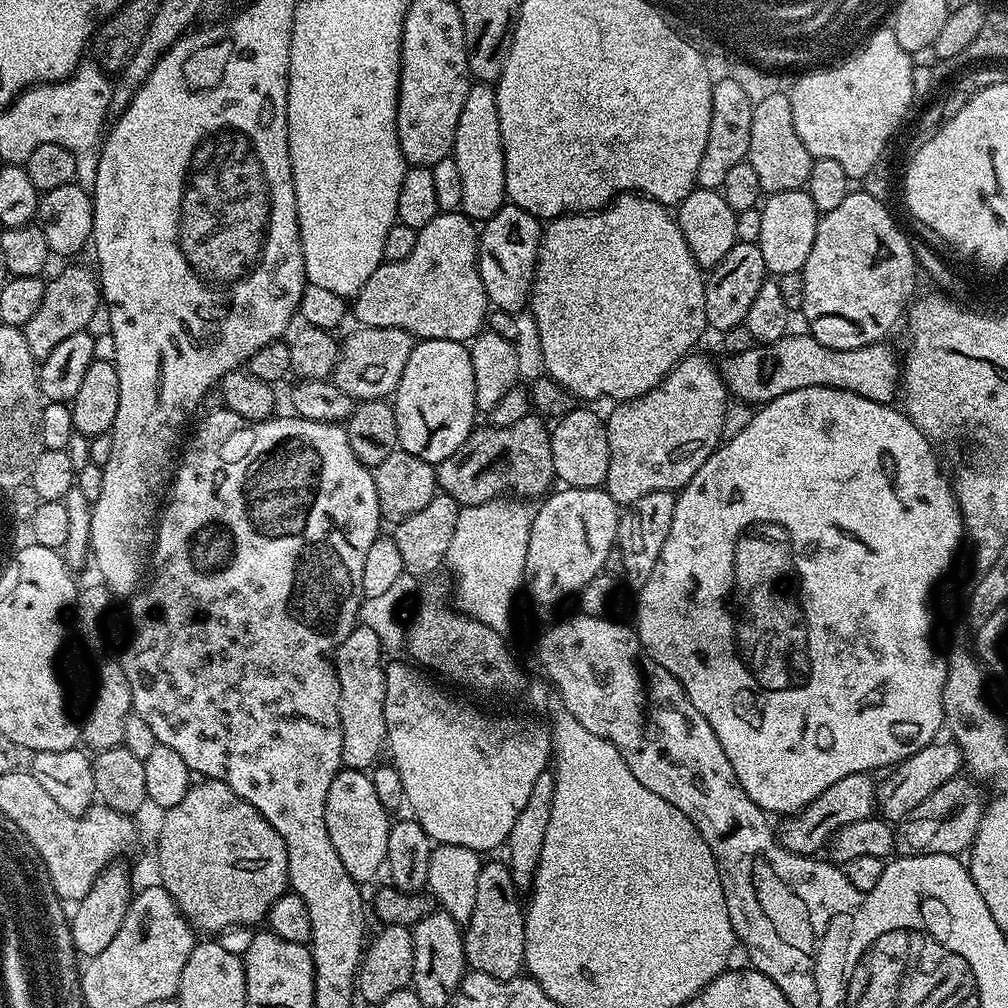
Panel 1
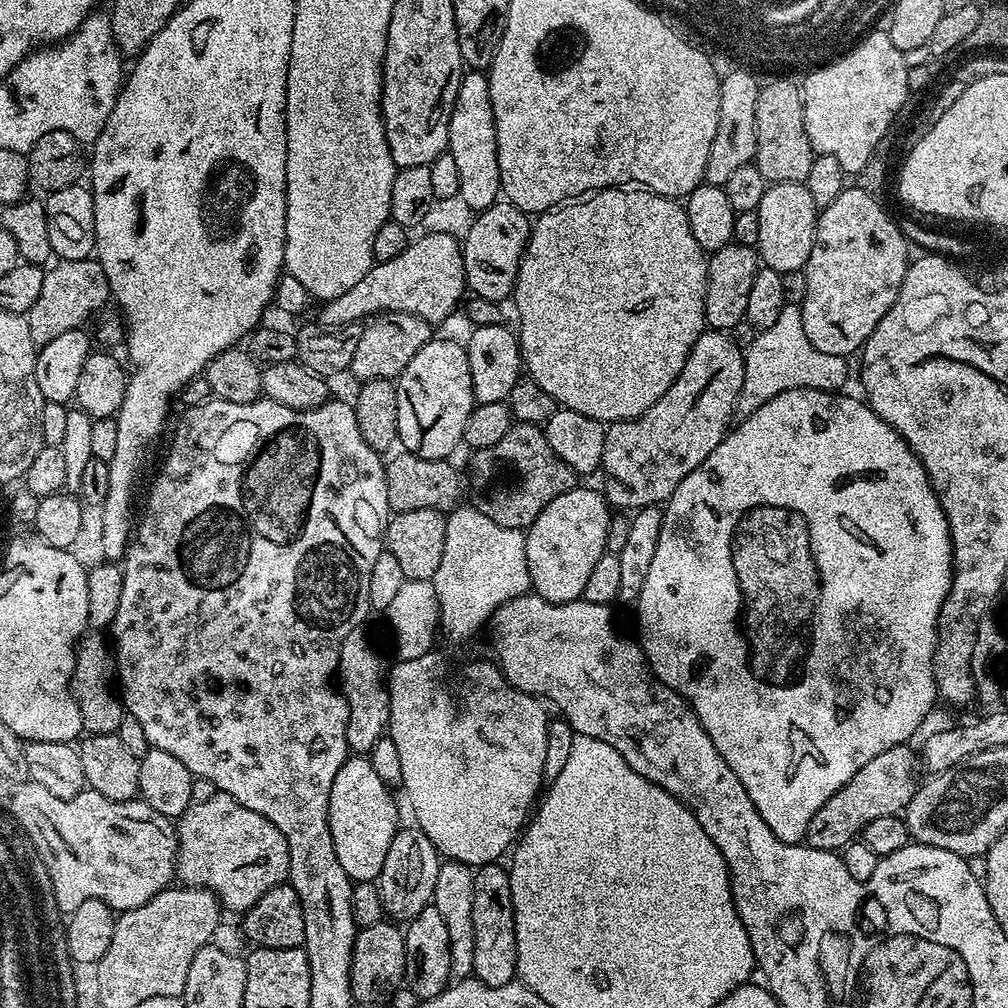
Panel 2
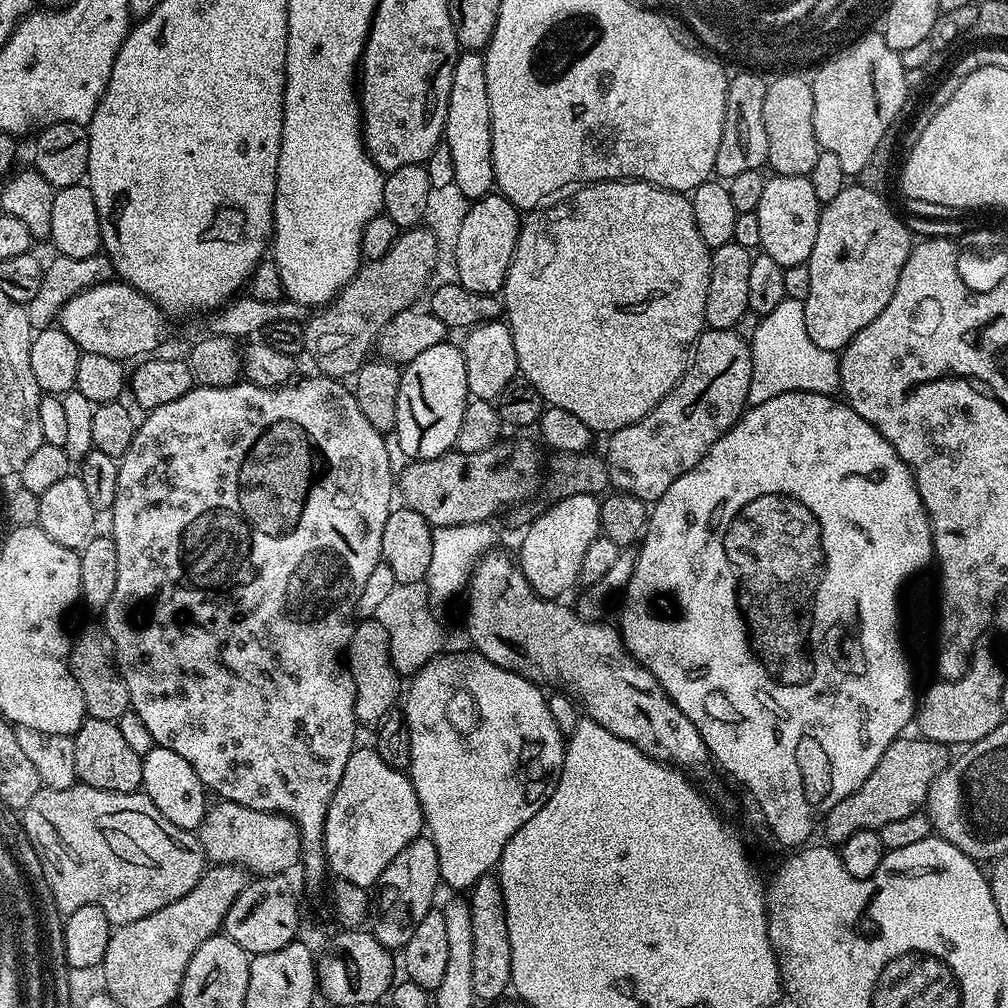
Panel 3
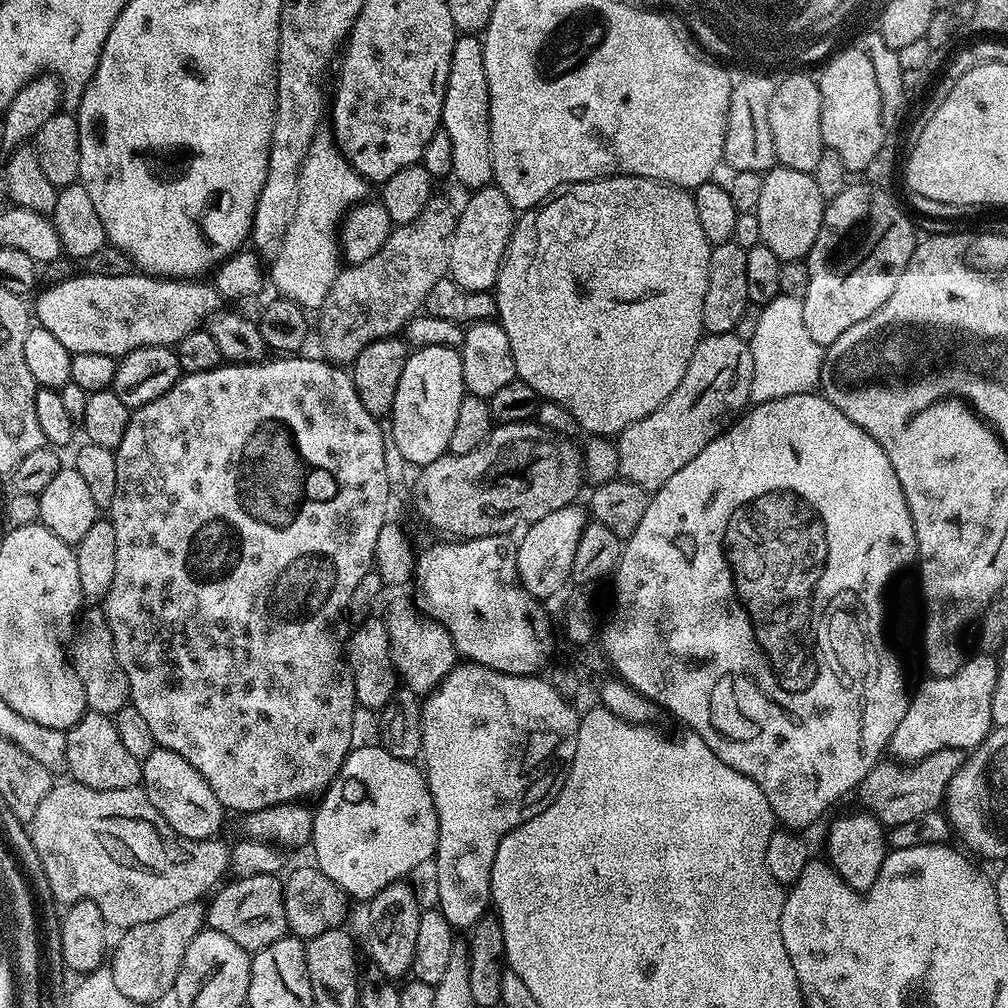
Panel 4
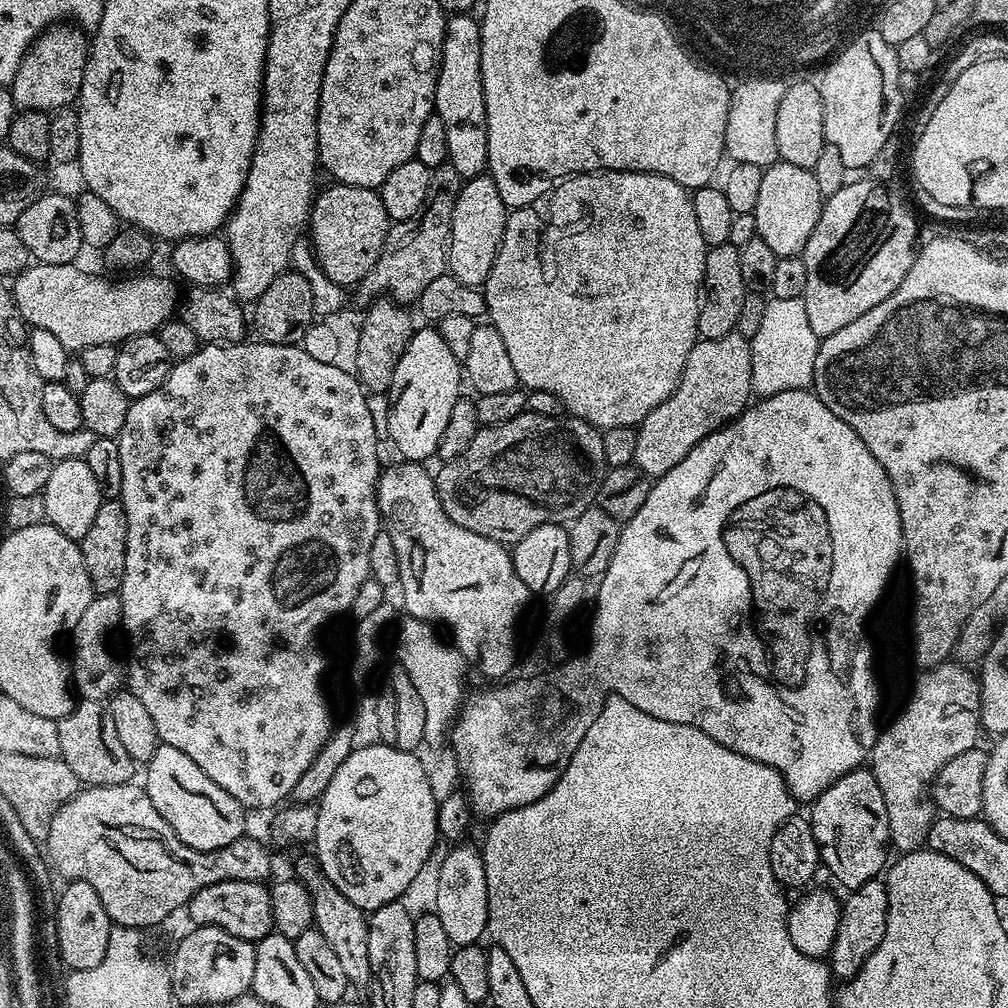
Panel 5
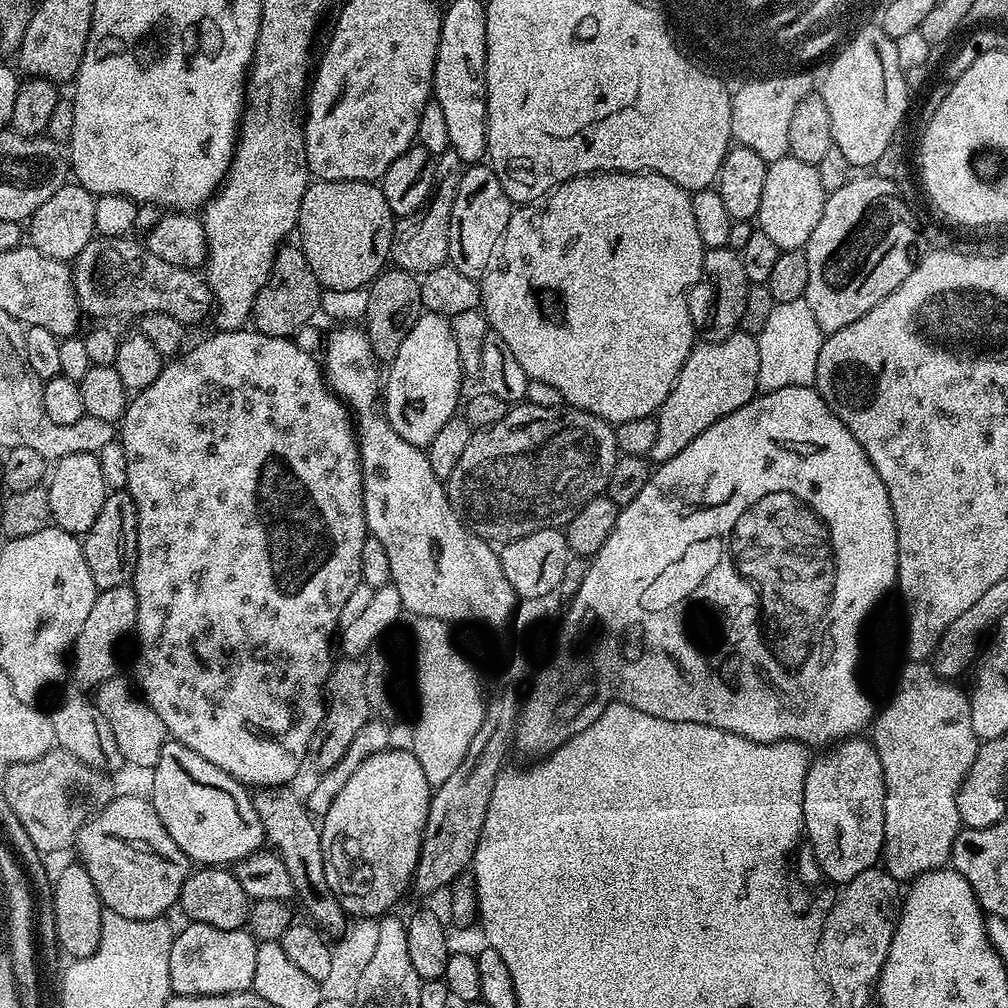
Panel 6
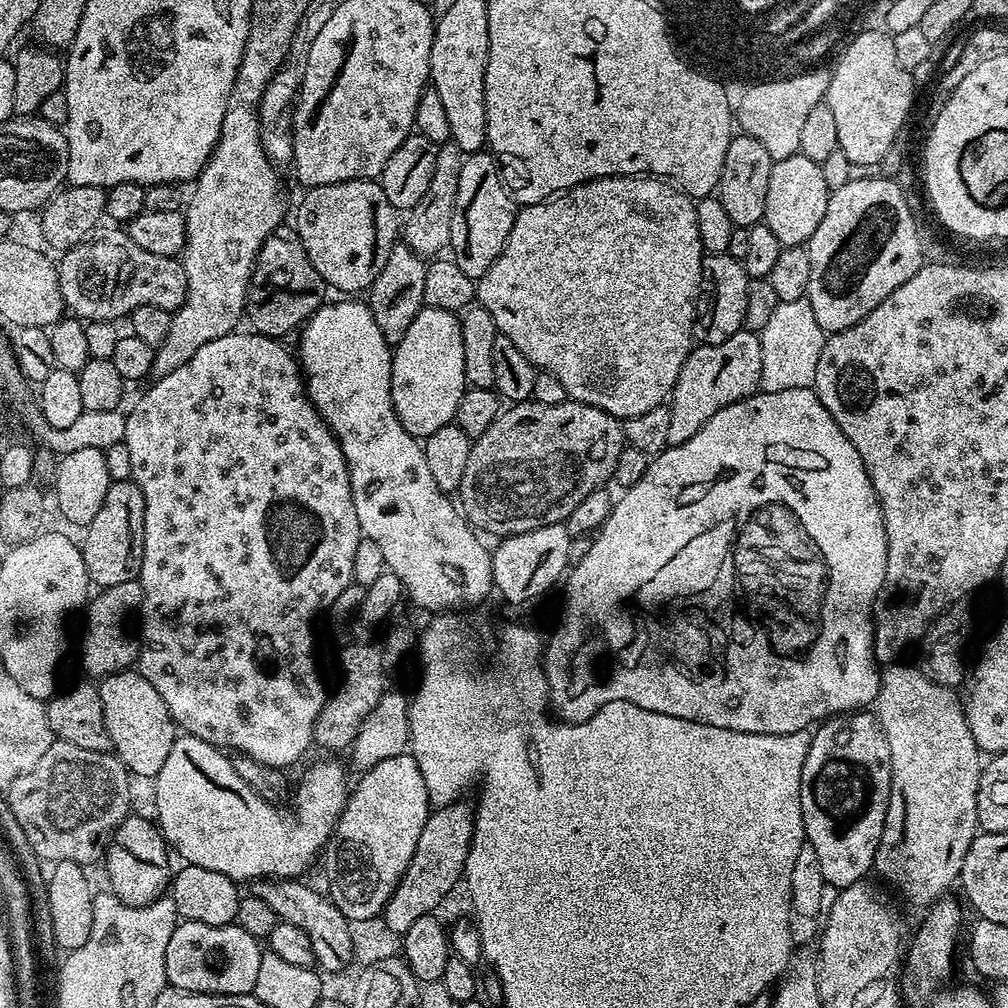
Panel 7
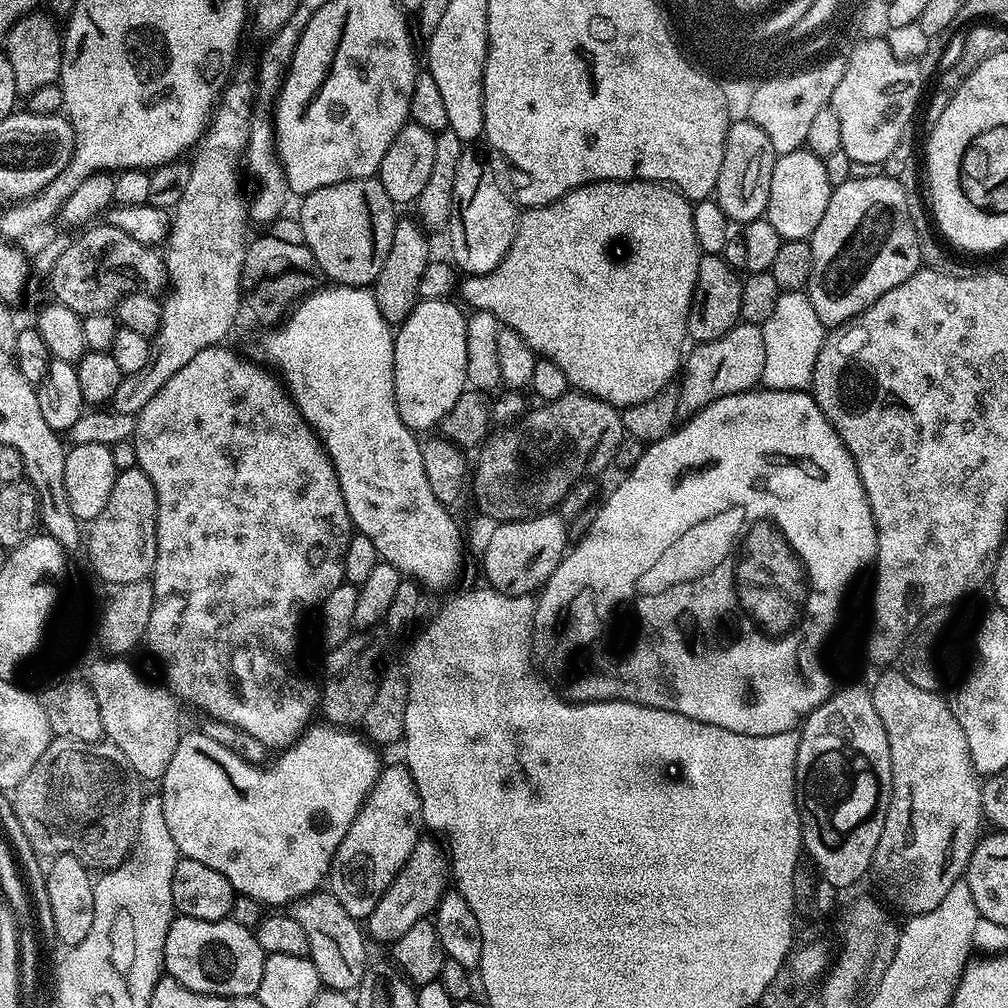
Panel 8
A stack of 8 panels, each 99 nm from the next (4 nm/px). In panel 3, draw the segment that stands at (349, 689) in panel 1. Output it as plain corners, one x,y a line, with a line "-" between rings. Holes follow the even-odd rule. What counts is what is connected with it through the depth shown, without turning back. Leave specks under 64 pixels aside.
364,618
359,621
352,629
352,643
350,645
350,656
352,652
352,664
350,660
350,677
356,687
356,718
361,725
374,724
379,725
385,717
397,707
398,701
402,696
402,677
392,665
392,655
388,649
388,635
386,626
378,622
375,618

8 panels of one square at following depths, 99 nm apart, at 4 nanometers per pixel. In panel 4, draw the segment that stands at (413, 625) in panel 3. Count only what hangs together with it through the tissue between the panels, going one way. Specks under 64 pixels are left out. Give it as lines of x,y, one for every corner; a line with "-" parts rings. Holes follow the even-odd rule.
396,600
388,608
388,613
382,616
384,625
388,628
388,649
392,655
392,665
396,667
397,677
402,678
403,683
417,694
427,694
435,691
437,687
450,674
450,670
458,663
458,653
450,634
431,616
420,612
408,600

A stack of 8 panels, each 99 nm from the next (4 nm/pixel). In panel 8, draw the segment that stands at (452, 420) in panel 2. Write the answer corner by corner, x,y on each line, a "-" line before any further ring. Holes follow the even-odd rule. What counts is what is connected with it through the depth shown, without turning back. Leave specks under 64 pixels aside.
451,299
443,300
420,300
403,324
399,325
394,339
394,398
398,406
398,414
402,422
417,434
423,434
427,428
435,429
458,402
460,395
466,391
468,375
466,374
466,326
468,321
465,313
460,313
459,303
451,304

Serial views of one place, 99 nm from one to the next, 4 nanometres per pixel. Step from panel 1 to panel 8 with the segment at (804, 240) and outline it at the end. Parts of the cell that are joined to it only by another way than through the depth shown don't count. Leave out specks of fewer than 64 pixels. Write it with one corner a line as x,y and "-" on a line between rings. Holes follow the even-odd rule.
801,150
777,155
774,174
770,174
770,198
766,219
778,230
781,241
808,240
818,230
826,206
830,206
833,184
826,178
826,166
821,157

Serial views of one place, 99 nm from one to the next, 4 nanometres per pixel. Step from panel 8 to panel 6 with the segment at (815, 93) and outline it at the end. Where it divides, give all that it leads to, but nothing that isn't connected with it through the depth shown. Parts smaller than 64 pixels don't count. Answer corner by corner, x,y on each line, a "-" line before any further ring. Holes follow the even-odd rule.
772,80
772,84
752,84
736,96
735,125
732,135
740,136
740,147
754,150
766,161
781,160
789,155
790,122
794,110
813,91
814,80

